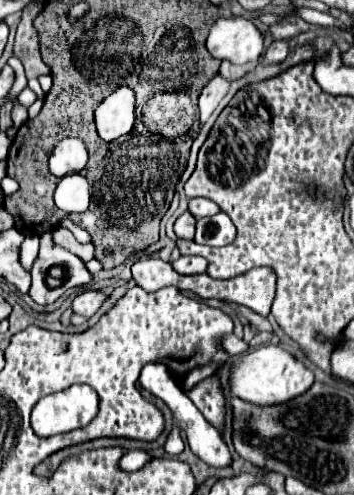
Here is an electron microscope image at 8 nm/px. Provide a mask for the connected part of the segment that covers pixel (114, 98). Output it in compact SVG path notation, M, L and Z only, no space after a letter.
M127 86L117 88L109 94L95 110L95 124L99 136L106 142L113 142L133 128L135 120L135 94Z

